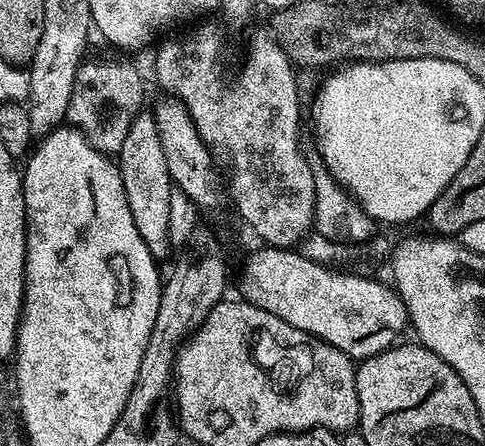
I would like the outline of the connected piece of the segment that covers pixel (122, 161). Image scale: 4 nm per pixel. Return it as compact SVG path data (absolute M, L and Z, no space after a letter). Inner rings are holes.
M142 111L135 115L131 123L131 131L127 131L127 139L123 139L121 152L116 154L115 164L121 171L123 191L127 195L127 205L131 207L131 219L135 219L135 227L139 235L143 235L143 243L154 251L166 248L166 237L171 223L171 191L175 188L171 175L167 171L167 155L163 155L163 143L159 137L159 127L152 112Z

